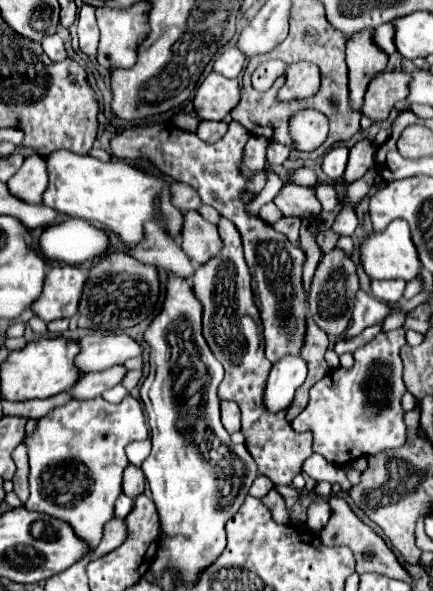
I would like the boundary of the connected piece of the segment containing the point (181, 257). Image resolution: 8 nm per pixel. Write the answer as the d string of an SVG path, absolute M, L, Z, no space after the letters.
M148 224L148 236L144 236L144 244L136 244L130 254L136 256L140 262L154 264L166 272L172 272L184 280L194 276L194 266L184 254L184 250L164 232L162 224Z

